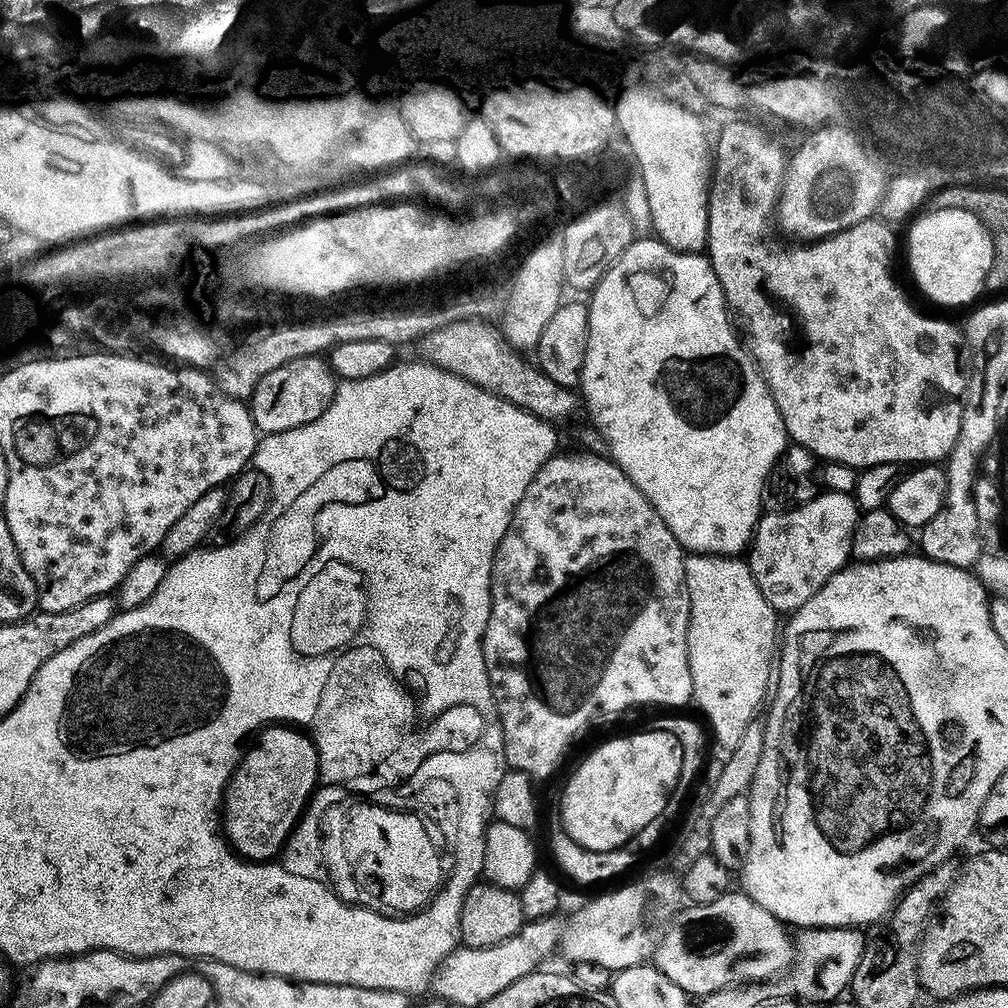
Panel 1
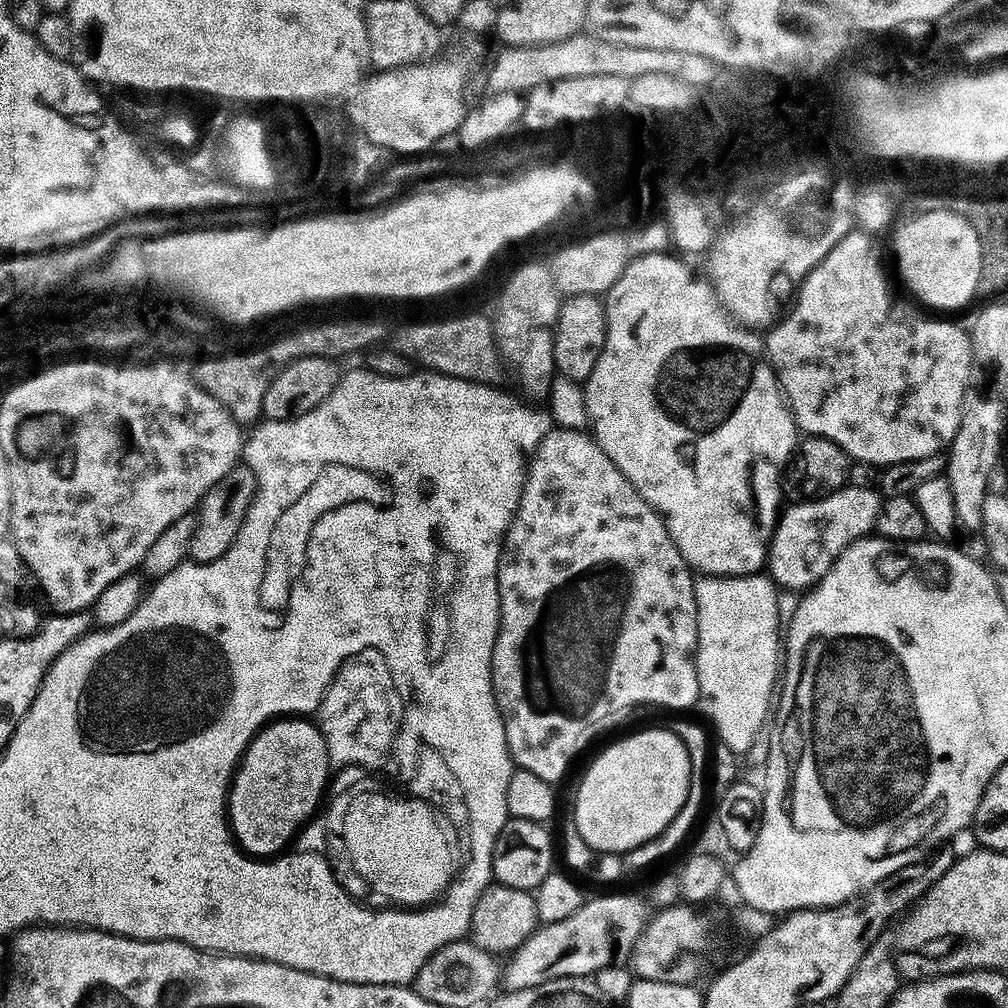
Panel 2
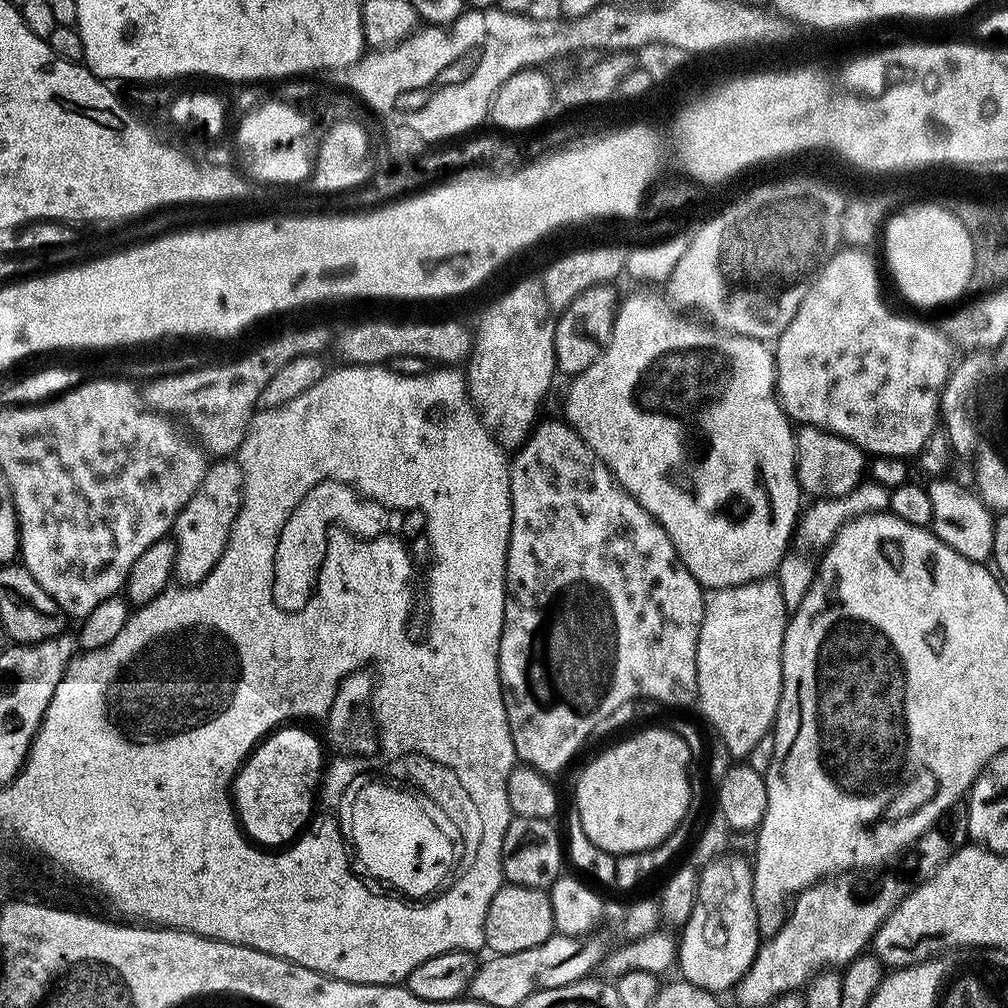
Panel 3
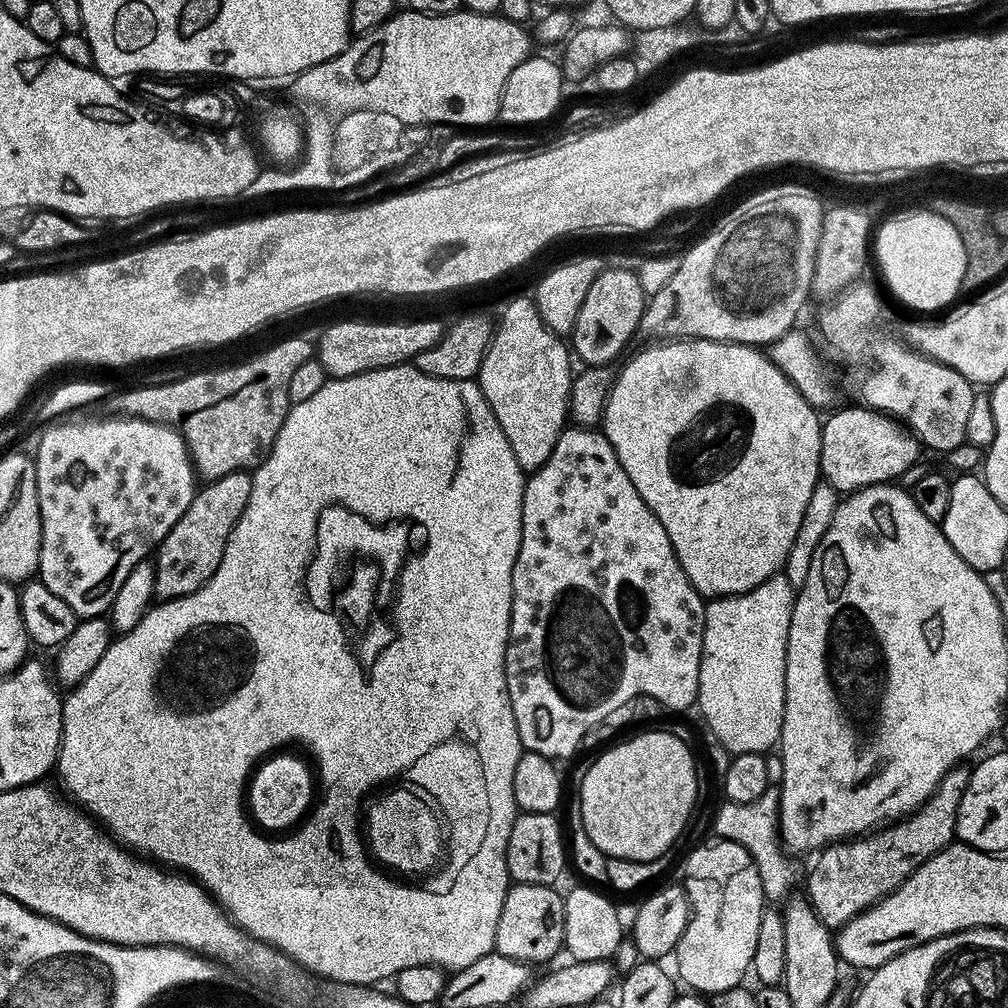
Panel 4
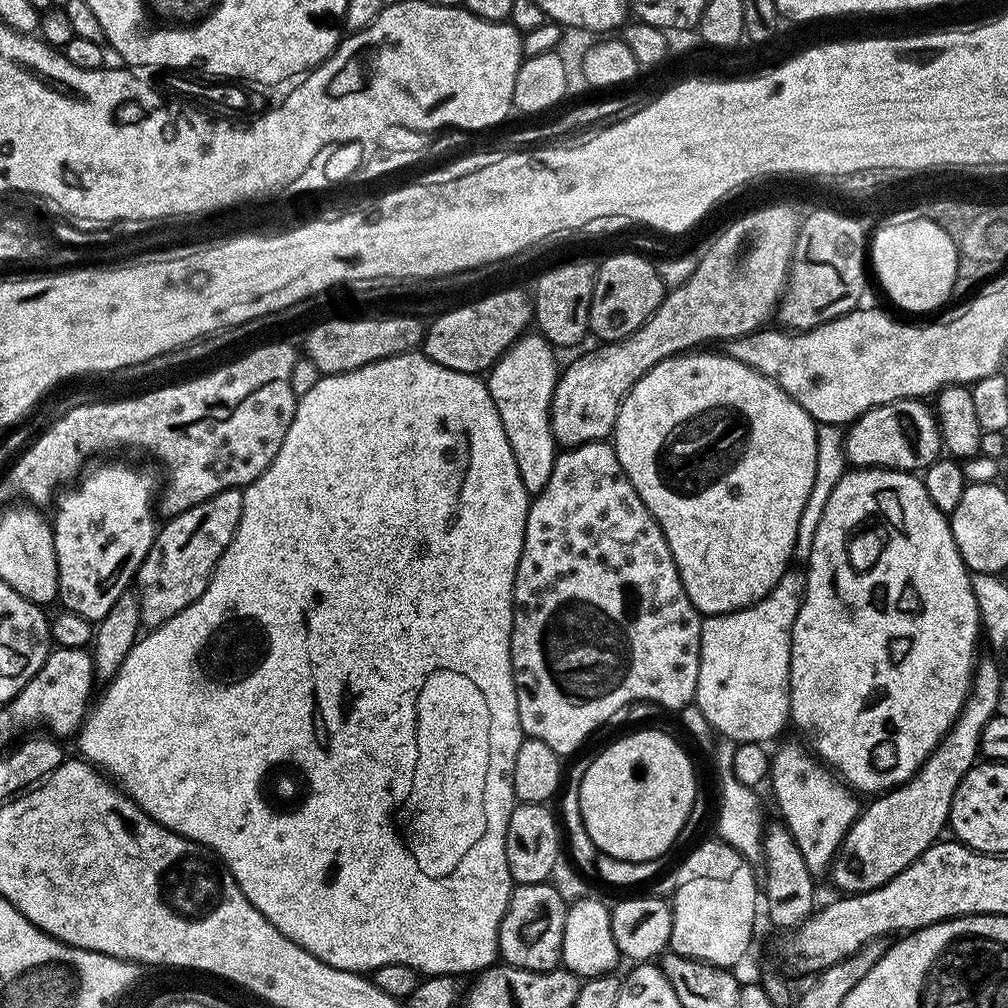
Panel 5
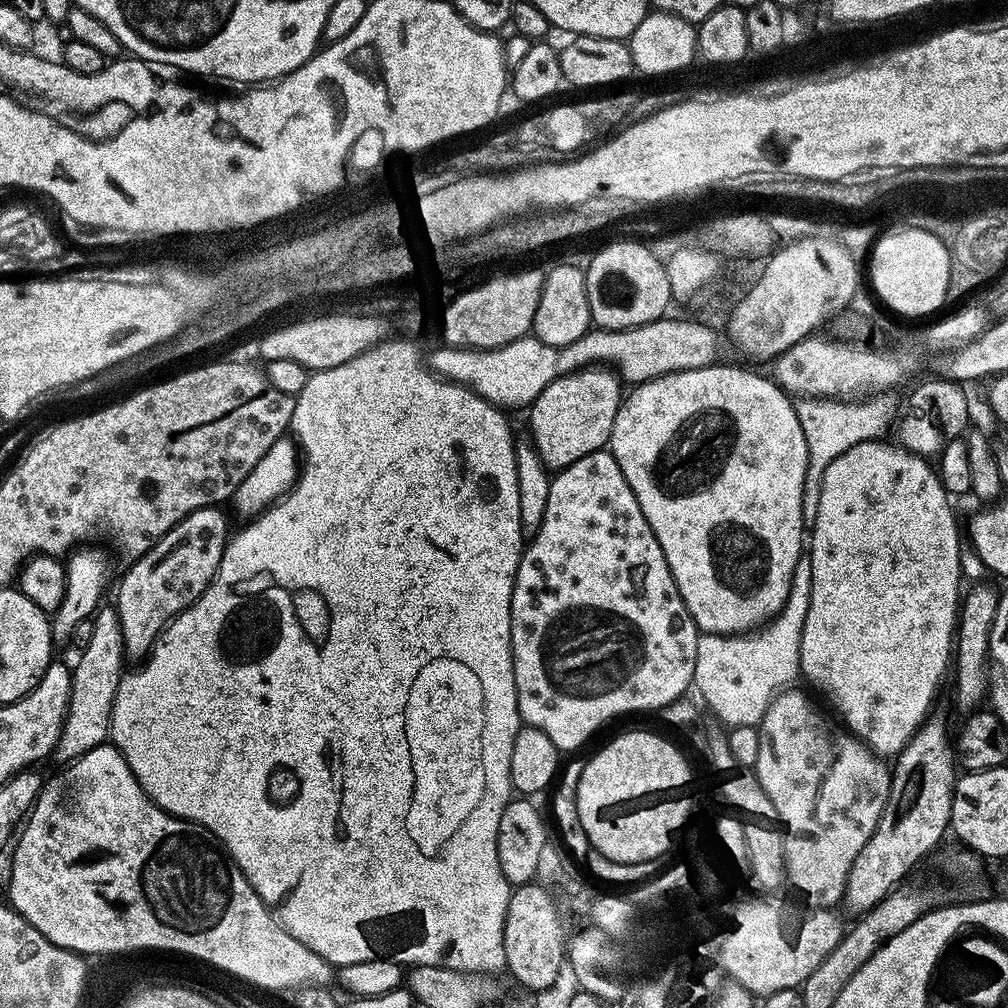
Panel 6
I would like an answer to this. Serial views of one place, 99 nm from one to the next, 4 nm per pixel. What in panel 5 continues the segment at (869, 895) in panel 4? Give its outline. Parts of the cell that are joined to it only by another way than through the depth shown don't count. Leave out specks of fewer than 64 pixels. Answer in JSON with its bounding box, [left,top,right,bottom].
[830,659,1000,893]

